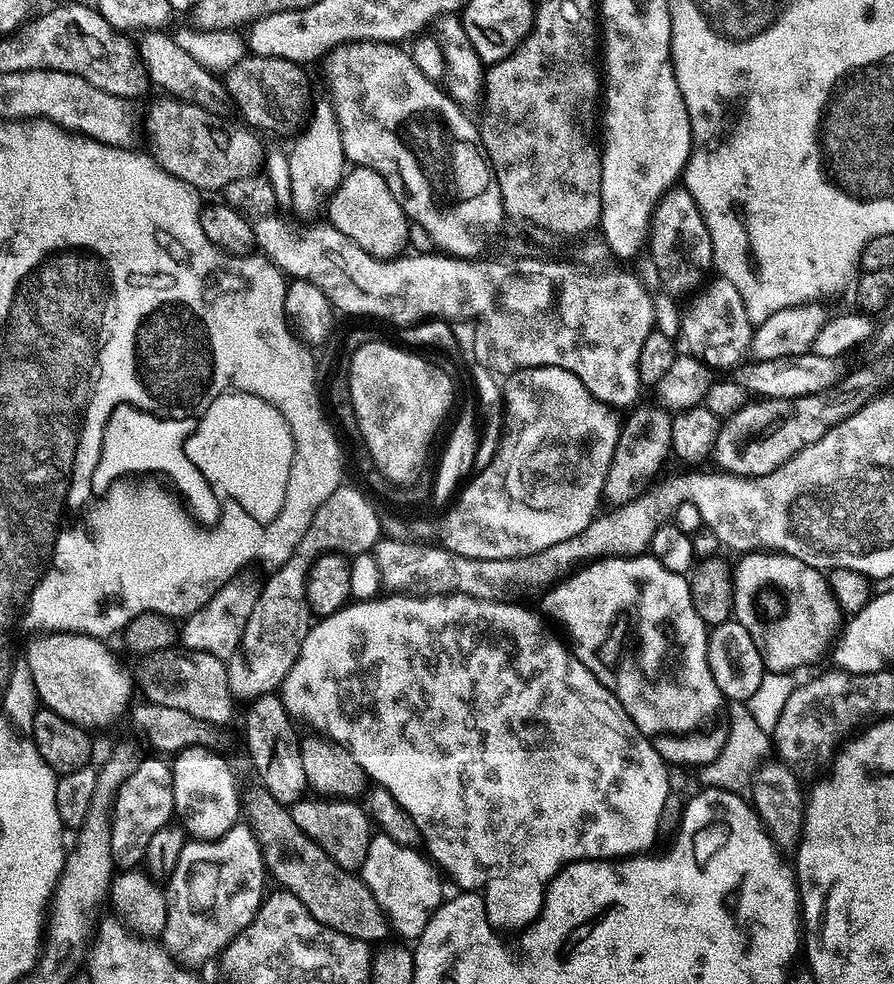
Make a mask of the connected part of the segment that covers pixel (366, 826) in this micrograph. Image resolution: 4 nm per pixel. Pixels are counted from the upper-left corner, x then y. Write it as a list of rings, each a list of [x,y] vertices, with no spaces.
[[[305,798],[291,805],[294,822],[305,832],[334,863],[349,870],[363,869],[366,862],[366,850],[374,835],[374,825],[365,809],[359,808],[356,800],[338,800],[335,798]]]

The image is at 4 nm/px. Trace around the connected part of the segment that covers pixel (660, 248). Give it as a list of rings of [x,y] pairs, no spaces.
[[[673,186],[668,194],[660,199],[660,204],[652,215],[652,230],[646,248],[654,266],[657,267],[661,289],[672,297],[682,298],[687,292],[695,293],[709,279],[708,271],[711,273],[714,268],[710,234],[706,230],[706,222],[702,222],[702,214],[698,210],[694,198],[690,198],[687,188]]]

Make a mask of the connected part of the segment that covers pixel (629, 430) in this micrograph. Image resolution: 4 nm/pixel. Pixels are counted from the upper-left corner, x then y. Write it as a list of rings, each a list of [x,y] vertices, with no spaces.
[[[636,406],[631,409],[632,417],[623,421],[618,446],[614,450],[614,458],[610,470],[606,474],[604,483],[605,501],[609,505],[619,506],[628,504],[634,499],[636,487],[643,480],[652,480],[664,468],[668,456],[673,455],[672,450],[672,418],[673,413],[663,406],[656,408],[640,408]]]

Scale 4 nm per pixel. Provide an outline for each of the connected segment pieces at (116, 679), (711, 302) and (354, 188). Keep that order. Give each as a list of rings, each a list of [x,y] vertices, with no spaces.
[[[49,632],[35,637],[36,640],[26,651],[28,672],[36,687],[39,703],[45,708],[54,710],[54,714],[62,714],[70,722],[74,722],[85,730],[92,728],[108,728],[120,715],[129,711],[134,692],[134,676],[131,671],[120,665],[120,660],[107,648],[103,639],[95,636],[78,636],[74,632]]]
[[[724,277],[716,280],[705,285],[692,298],[690,308],[685,309],[681,319],[681,337],[686,340],[689,353],[699,357],[709,368],[729,371],[745,359],[752,345],[754,324],[737,287]]]
[[[356,166],[349,169],[335,192],[331,193],[326,208],[326,211],[327,210],[330,216],[328,217],[329,223],[339,230],[340,233],[350,238],[356,246],[377,260],[391,261],[399,257],[409,245],[409,218],[402,210],[401,204],[397,202],[396,196],[390,190],[385,180],[372,168]]]

